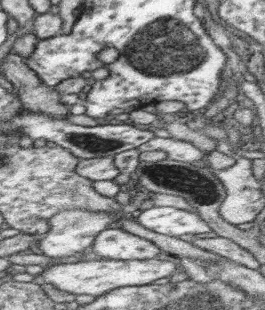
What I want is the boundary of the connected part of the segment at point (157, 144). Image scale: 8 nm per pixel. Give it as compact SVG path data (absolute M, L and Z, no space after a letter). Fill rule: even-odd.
M153 137L149 142L139 145L138 149L141 153L145 151L163 150L167 153L168 158L177 160L177 162L197 162L201 158L205 158L205 153L201 151L199 145L170 138Z

